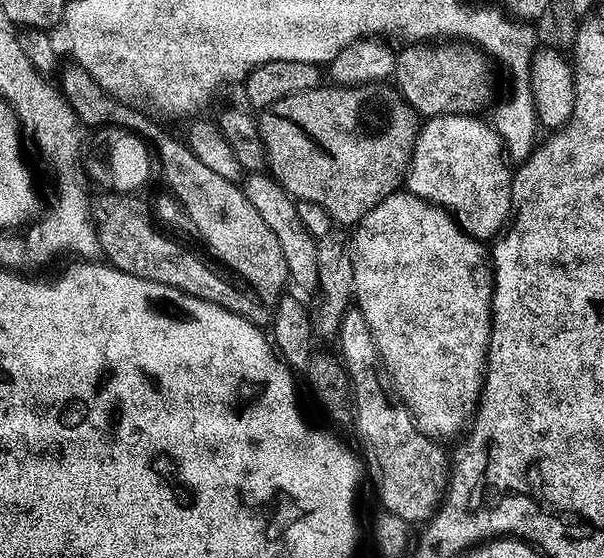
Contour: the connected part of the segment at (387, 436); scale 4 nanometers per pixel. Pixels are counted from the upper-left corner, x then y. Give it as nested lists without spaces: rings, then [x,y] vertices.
[[[351,307],[347,310],[339,328],[338,340],[347,344],[342,356],[349,366],[353,386],[353,426],[355,425],[355,433],[359,436],[359,445],[363,448],[361,457],[365,462],[366,472],[368,469],[375,473],[375,493],[383,504],[380,506],[386,512],[401,515],[401,519],[408,523],[426,523],[435,514],[447,491],[448,454],[443,454],[443,449],[439,446],[442,444],[436,438],[419,430],[406,405],[394,400],[391,402],[387,398],[387,393],[379,382],[379,373],[375,370],[377,350],[372,344],[373,334],[358,308]]]

